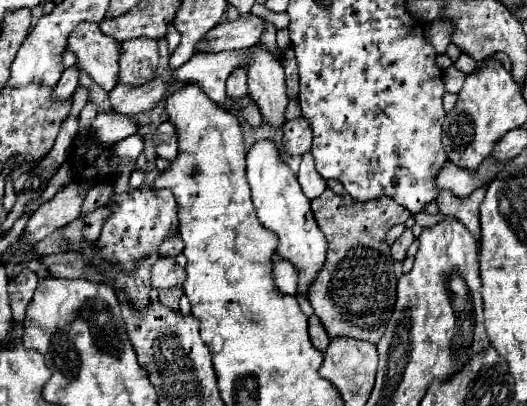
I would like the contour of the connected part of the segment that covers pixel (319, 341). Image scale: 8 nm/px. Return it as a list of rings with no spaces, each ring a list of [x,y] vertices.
[[[316,315],[310,317],[308,323],[310,323],[310,339],[312,339],[312,345],[314,345],[318,351],[324,353],[324,349],[328,347],[328,341],[330,341],[330,337],[328,337],[324,325],[320,323],[320,319],[318,319]]]

